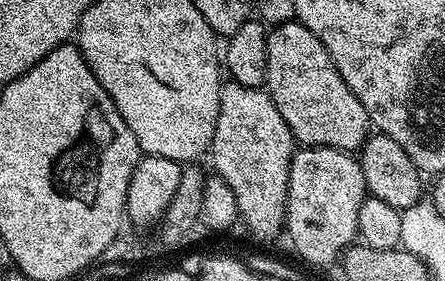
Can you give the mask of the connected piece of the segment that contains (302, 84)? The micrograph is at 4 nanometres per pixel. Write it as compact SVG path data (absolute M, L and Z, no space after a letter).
M297 20L282 22L267 33L264 89L269 94L272 104L276 104L276 112L284 116L284 124L288 124L295 143L302 146L327 146L347 152L358 152L372 133L370 117L368 112L364 112L364 104L360 104L352 88L344 84L324 44L320 44L320 40L316 40L316 36L312 36L312 32L308 32L308 28L304 28L302 22Z

